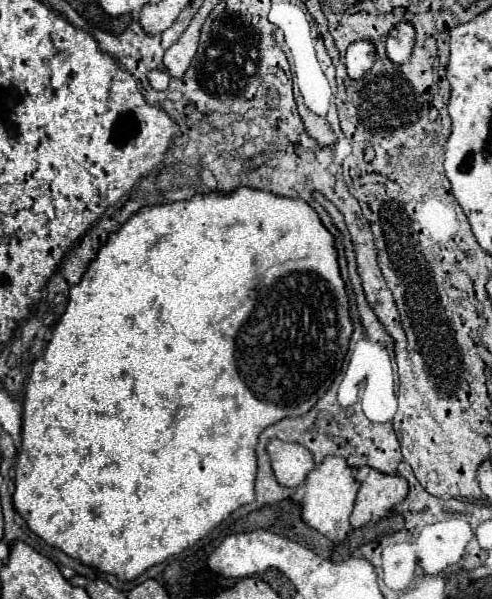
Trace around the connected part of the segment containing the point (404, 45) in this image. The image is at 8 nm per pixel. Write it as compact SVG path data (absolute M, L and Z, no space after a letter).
M408 21L398 23L388 33L386 53L388 53L388 57L390 57L392 63L400 65L400 63L404 63L410 57L412 47L414 47L414 35L416 35L416 31L412 29L412 25L408 25Z

